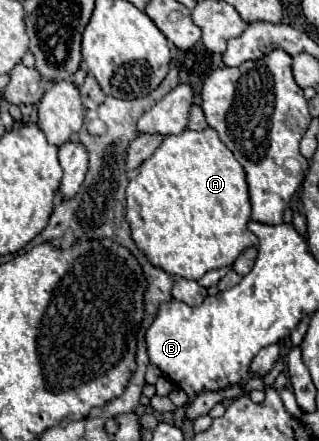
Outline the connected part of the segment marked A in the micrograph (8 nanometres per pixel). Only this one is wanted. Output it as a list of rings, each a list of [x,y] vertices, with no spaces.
[[[186,128],[182,134],[162,140],[154,154],[130,178],[126,188],[126,220],[132,240],[152,266],[188,280],[200,280],[208,270],[232,264],[246,246],[256,246],[258,242],[246,228],[250,220],[246,174],[212,128],[200,132]]]

